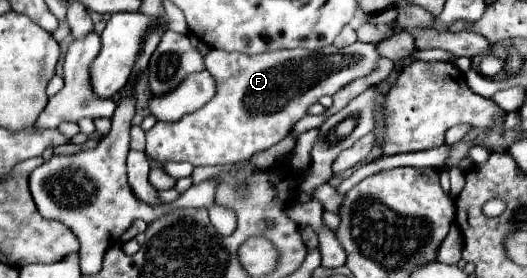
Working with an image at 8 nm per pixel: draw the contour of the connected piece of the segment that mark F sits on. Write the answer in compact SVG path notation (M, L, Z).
M355 42L347 48L325 46L317 52L277 50L263 54L239 54L209 50L205 68L217 80L217 94L197 112L177 122L161 122L149 130L147 156L157 162L189 162L193 166L235 164L251 154L271 148L283 140L293 124L307 116L311 104L321 96L333 96L355 78L367 76L379 60L375 44Z

